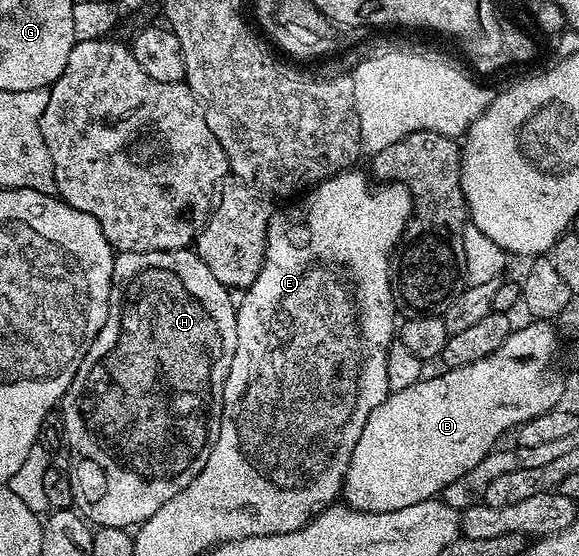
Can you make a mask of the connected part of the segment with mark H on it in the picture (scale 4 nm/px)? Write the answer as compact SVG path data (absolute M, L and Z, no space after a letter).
M194 249L158 250L157 252L116 253L115 267L111 277L111 303L107 313L107 322L101 328L99 337L95 339L93 348L86 351L84 360L77 368L77 376L69 384L63 394L61 411L63 410L63 430L67 433L67 446L71 449L71 458L75 461L75 471L70 471L71 496L76 511L88 523L100 526L122 526L135 528L146 522L161 504L173 500L177 492L181 492L205 468L205 460L209 460L209 452L213 452L213 444L217 444L217 432L221 428L221 412L223 411L223 389L229 376L229 368L233 364L233 352L237 348L236 303L231 303L232 291L209 272L209 268L200 260Z

